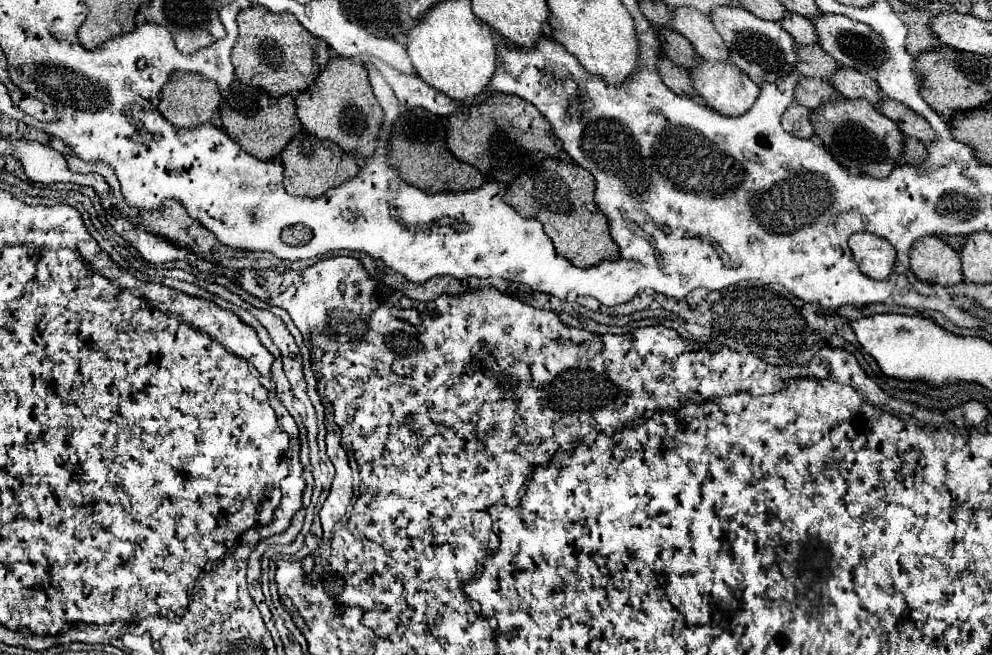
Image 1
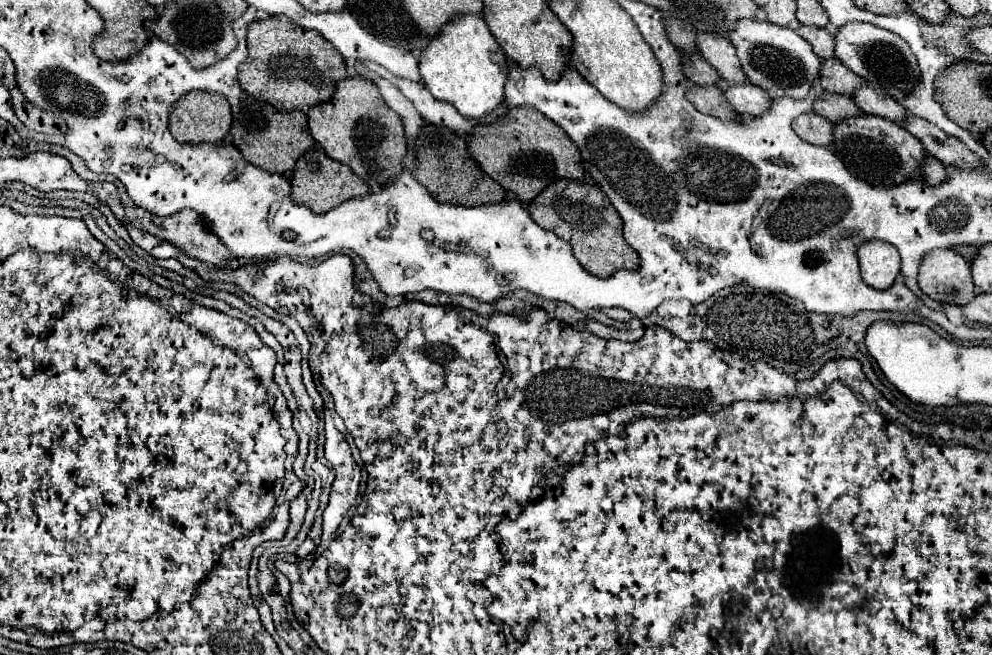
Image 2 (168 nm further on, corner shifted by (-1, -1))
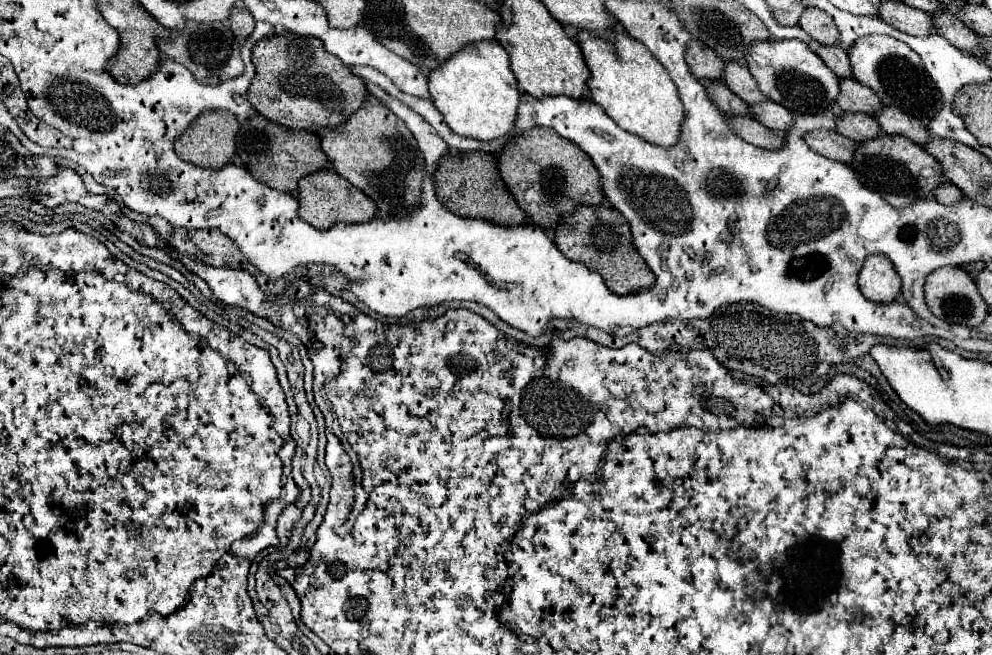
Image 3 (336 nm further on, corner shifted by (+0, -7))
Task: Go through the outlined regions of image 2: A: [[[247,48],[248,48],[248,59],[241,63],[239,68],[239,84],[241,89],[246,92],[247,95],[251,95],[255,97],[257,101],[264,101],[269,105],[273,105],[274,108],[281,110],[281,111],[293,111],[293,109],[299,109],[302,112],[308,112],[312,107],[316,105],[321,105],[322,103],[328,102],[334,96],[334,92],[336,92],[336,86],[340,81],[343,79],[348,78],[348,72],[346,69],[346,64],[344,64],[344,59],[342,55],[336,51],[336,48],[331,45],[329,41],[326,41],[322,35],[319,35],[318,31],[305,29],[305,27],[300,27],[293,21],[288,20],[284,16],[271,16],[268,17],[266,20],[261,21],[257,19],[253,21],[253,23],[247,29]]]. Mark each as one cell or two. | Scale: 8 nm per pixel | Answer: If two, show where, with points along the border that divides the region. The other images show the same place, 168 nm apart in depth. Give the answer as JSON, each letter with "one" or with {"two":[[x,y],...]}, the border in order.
{"A":"one"}

